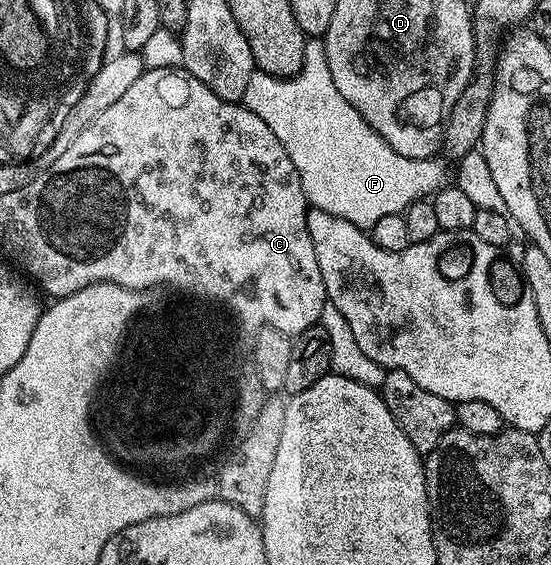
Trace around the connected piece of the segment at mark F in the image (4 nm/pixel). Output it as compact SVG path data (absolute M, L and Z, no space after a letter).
M317 39L306 40L303 67L293 77L272 77L266 73L255 71L251 79L247 79L247 91L243 98L246 109L250 109L271 131L275 131L275 139L283 143L283 151L287 151L291 163L295 163L295 171L299 171L299 179L303 183L305 200L314 209L322 209L339 219L347 219L359 228L369 231L376 221L386 215L404 212L406 206L413 201L432 196L447 181L445 167L432 157L427 160L413 160L399 155L394 148L370 125L335 87L335 79L331 79L331 67L327 67L327 55L324 44Z

